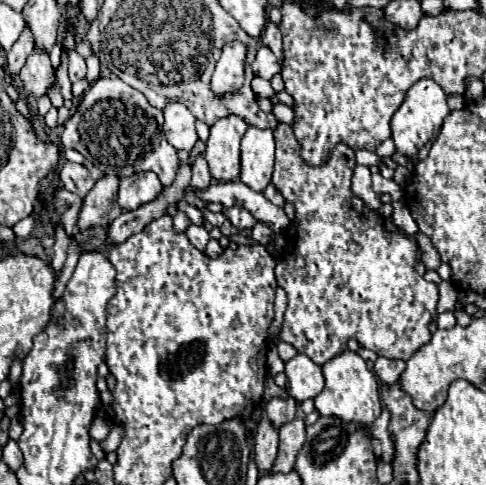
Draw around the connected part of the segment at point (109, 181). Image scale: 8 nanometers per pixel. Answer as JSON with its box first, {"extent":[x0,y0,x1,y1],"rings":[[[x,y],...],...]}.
{"extent":[78,175,122,231],"rings":[[[106,175],[100,181],[96,181],[96,185],[84,197],[84,205],[78,217],[80,231],[108,225],[122,213],[116,203],[116,191],[118,191],[118,177]]]}

